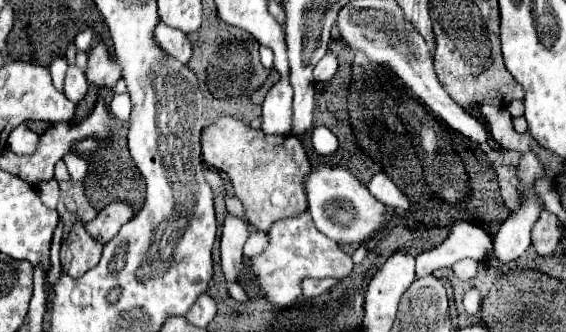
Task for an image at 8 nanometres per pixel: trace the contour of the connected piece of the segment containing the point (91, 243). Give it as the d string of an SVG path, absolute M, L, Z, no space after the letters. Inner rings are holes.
M76 221L62 241L60 249L62 269L72 277L84 275L88 269L98 265L102 247L104 245L94 237L90 237L90 233L84 229L84 223Z

